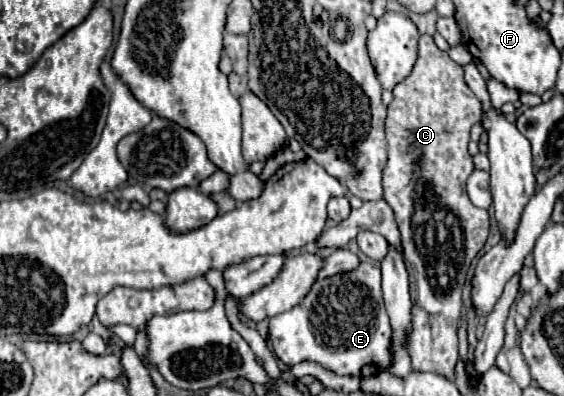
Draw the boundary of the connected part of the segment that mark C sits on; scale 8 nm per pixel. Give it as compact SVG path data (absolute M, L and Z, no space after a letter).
M421 35L419 59L411 75L393 89L393 95L395 99L389 105L385 121L389 161L383 169L383 199L395 213L409 271L409 293L413 299L413 335L409 337L411 365L415 371L435 371L453 379L453 369L459 359L457 327L463 307L461 291L467 271L471 269L471 261L489 237L489 213L475 207L465 191L465 181L475 169L471 155L467 153L469 131L481 117L481 101L473 95L473 91L469 91L461 65L457 65L445 51L437 49L429 35Z

